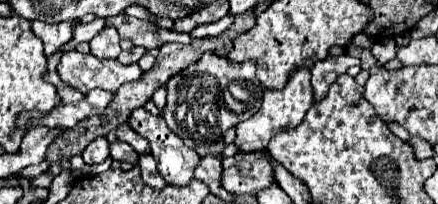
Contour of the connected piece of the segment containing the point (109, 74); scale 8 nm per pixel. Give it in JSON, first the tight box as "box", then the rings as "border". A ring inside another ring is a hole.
{"box":[57,51,141,93],"border":[[[67,51],[57,65],[57,73],[61,79],[79,89],[81,93],[89,93],[91,89],[107,89],[117,91],[127,81],[137,81],[141,77],[141,69],[137,63],[121,65],[117,59],[97,59],[91,53]]]}

